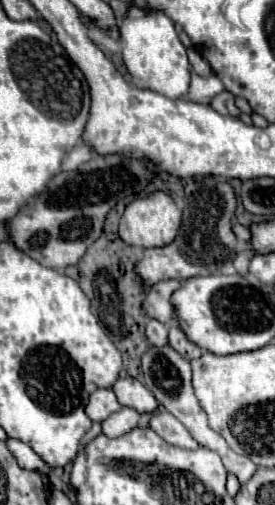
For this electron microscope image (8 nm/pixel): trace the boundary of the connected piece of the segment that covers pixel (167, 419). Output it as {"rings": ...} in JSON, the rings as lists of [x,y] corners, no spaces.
{"rings":[[[156,410],[150,416],[150,428],[162,436],[168,444],[178,446],[178,448],[188,448],[188,450],[196,450],[198,442],[194,442],[194,438],[188,434],[188,430],[166,410]]]}

